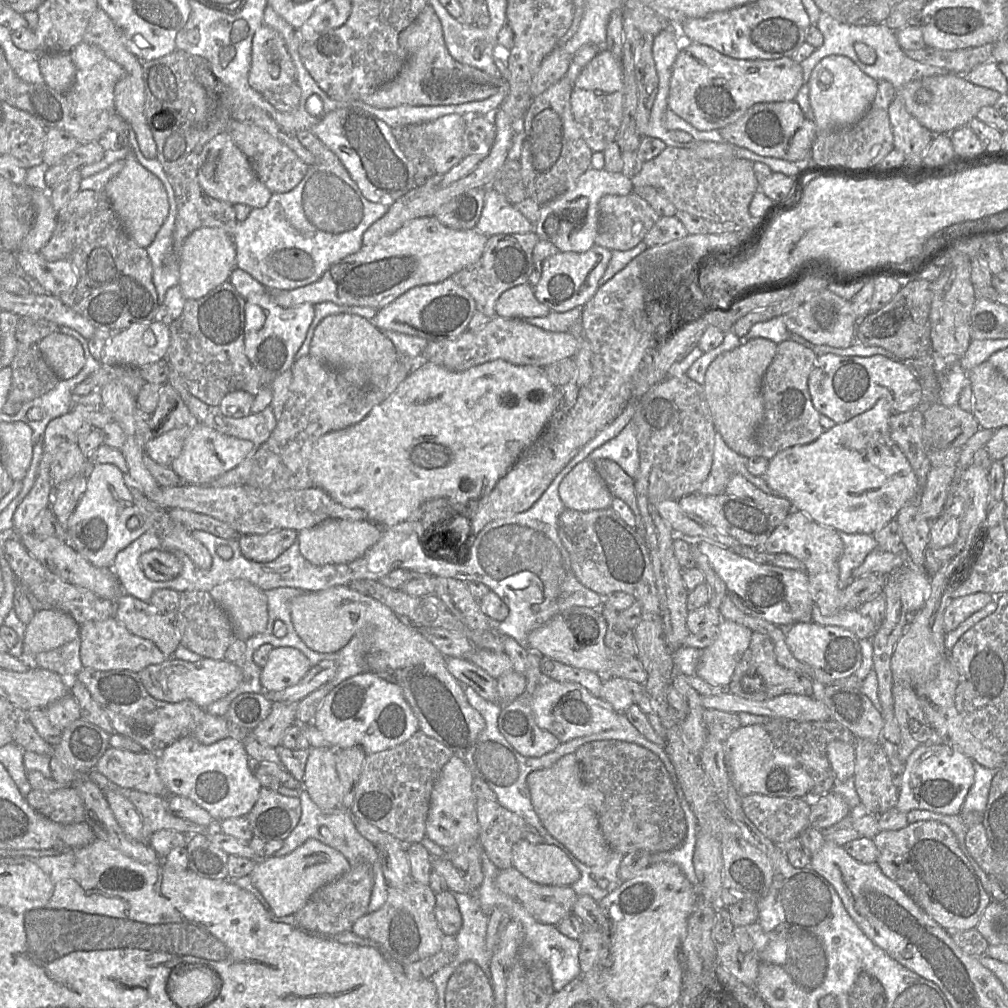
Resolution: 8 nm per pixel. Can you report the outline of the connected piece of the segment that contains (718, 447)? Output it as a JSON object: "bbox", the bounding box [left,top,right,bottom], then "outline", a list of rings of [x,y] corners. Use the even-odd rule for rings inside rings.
{"bbox":[696,431,776,496],"outline":[[[717,431],[714,438],[714,452],[713,452],[713,464],[708,478],[703,482],[701,487],[696,492],[704,496],[725,494],[725,488],[728,481],[735,475],[740,474],[745,477],[750,483],[756,486],[761,491],[768,494],[776,494],[767,485],[764,477],[757,477],[752,475],[747,468],[748,458],[739,455],[731,450],[723,440],[721,434]]]}

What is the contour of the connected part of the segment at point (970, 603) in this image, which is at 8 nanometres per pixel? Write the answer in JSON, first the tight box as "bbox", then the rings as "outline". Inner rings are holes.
{"bbox":[943,592,994,633],"outline":[[[978,592],[953,599],[945,609],[943,626],[946,633],[956,629],[963,621],[975,612],[992,602],[994,597],[991,593]]]}

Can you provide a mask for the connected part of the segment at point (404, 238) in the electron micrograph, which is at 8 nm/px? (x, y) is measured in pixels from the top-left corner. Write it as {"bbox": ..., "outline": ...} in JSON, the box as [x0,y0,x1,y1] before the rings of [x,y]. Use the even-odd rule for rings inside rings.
{"bbox":[229,216,488,309],"outline":[[[434,216],[414,219],[396,232],[380,239],[374,244],[362,246],[355,254],[350,255],[328,268],[315,282],[293,290],[267,289],[255,280],[248,272],[235,267],[229,281],[236,290],[247,299],[254,294],[268,293],[272,300],[281,307],[289,308],[303,303],[319,304],[333,302],[338,305],[369,306],[381,309],[413,287],[442,282],[455,273],[477,262],[483,252],[488,236],[478,230],[456,230],[438,221]]]}

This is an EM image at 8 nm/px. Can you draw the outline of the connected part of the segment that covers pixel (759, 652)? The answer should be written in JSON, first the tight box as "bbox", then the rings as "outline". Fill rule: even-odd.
{"bbox":[729,632,818,701],"outline":[[[753,632],[749,647],[734,670],[729,691],[742,698],[763,701],[784,694],[816,696],[818,685],[808,677],[781,666],[776,660],[771,639],[765,634]]]}

